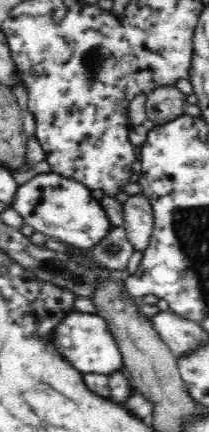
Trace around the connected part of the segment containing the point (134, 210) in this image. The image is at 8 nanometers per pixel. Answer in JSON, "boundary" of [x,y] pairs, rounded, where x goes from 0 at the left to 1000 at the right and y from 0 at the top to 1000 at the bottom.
{"boundary":[[[675,449],[636,451],[598,468],[589,500],[608,551],[646,576],[684,581],[718,563],[746,512],[732,479]]]}

